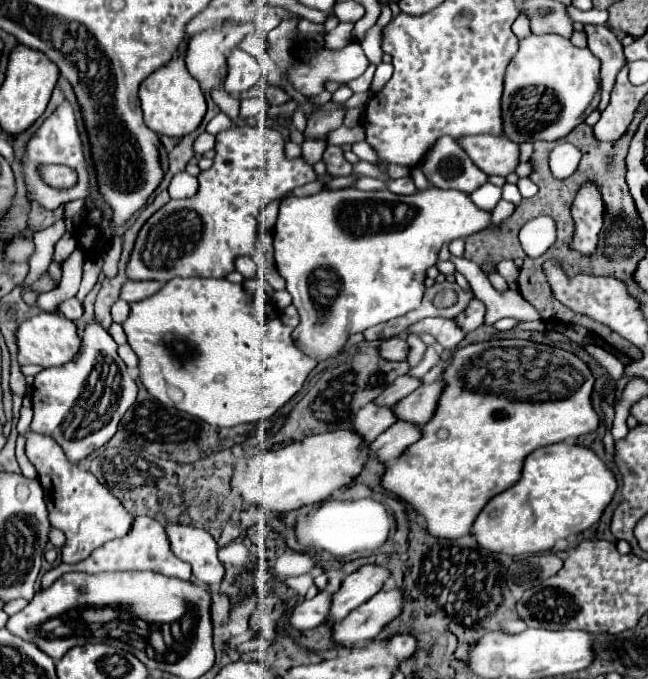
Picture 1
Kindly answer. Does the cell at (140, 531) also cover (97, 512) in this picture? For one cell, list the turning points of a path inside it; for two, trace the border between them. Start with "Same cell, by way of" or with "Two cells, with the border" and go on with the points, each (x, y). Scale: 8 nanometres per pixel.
Two cells, with the border (76, 563), (82, 562), (93, 550), (99, 549), (107, 542), (127, 537), (127, 534), (130, 534), (131, 526), (133, 526), (134, 517)

